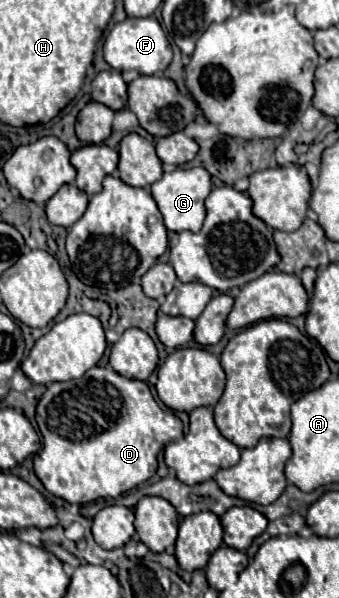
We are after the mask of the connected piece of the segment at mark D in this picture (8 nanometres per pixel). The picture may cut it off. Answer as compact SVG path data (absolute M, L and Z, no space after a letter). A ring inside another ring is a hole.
M92 367L80 379L50 383L38 401L36 423L42 433L42 451L34 455L34 473L46 491L76 505L86 505L104 497L118 497L148 481L158 469L160 449L184 435L182 421L156 403L144 381L126 379L112 367Z

